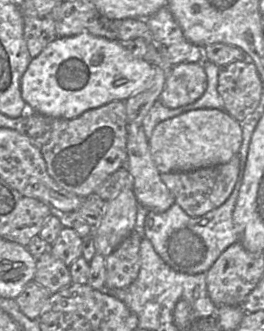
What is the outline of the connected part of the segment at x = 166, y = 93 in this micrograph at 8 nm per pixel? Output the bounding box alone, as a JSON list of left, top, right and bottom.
[160,62,207,109]

